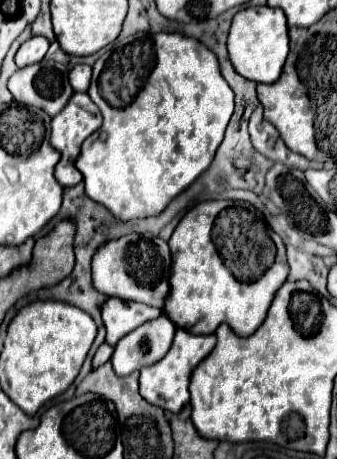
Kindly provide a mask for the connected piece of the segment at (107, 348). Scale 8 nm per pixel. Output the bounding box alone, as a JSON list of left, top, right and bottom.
[92,343,114,367]

